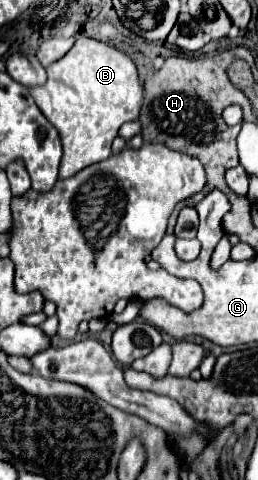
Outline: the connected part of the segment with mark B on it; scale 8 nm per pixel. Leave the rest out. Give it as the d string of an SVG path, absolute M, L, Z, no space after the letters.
M81 36L61 60L49 64L47 82L29 88L29 92L39 110L59 132L63 146L59 180L77 174L93 162L107 160L119 128L139 118L143 102L143 88L133 60L117 48L87 36Z

